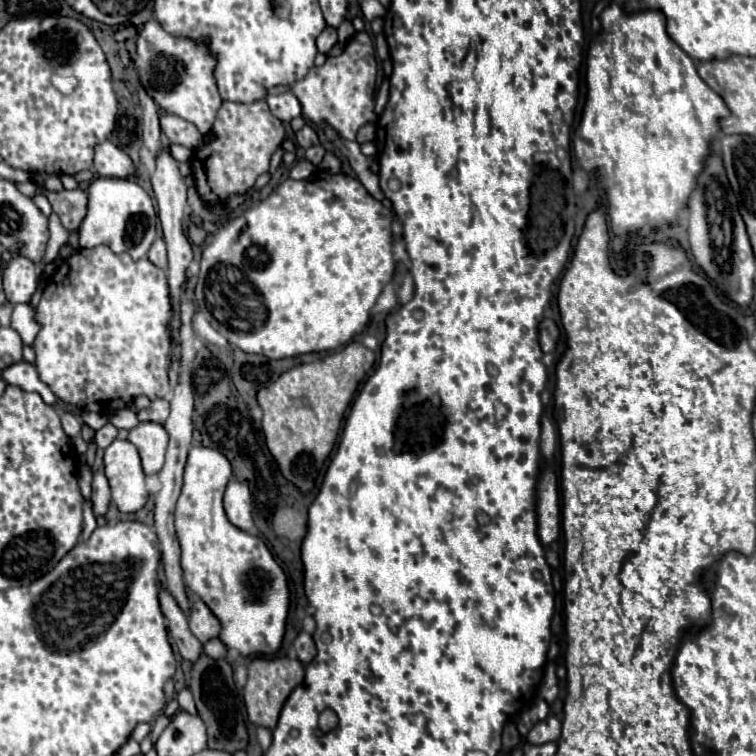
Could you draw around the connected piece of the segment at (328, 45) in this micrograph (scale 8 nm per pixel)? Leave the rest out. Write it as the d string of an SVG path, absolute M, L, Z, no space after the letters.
M327 26L327 28L319 34L319 38L317 38L317 50L319 50L321 54L327 54L327 52L333 48L335 42L337 42L337 30L331 28L331 26Z

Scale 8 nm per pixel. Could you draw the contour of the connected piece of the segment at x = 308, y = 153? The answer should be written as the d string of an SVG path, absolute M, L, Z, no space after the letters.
M319 144L319 146L311 146L311 148L305 150L305 158L307 158L313 166L319 166L321 160L323 160L323 156L325 156L325 148L323 148L321 144Z

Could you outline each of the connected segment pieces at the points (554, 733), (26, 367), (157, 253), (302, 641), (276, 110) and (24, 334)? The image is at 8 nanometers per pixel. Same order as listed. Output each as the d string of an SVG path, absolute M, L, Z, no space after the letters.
M549 714L545 720L537 722L537 724L529 730L527 740L529 740L531 744L545 744L545 742L555 742L555 740L559 740L559 736L561 736L561 722L559 722L553 714Z
M21 360L13 366L9 366L5 372L2 372L2 378L5 378L7 384L13 384L13 386L19 386L21 390L25 392L37 392L45 404L49 406L57 406L57 398L55 394L49 390L49 386L45 386L41 380L39 380L39 374L35 370L33 364Z
M157 238L149 250L149 260L159 266L159 268L167 268L167 250L165 250L165 242L163 238Z
M301 632L293 642L298 659L305 665L309 664L316 655L316 645L311 634Z
M291 92L271 94L271 96L267 96L267 104L269 104L271 114L275 118L279 118L281 122L289 122L295 116L301 116L301 104Z
M29 304L15 306L11 316L11 328L19 332L19 336L23 338L23 344L33 346L33 338L37 336L37 330L39 330L35 322L35 310Z

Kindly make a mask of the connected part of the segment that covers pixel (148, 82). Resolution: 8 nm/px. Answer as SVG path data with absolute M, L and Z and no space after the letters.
M151 20L139 34L135 64L141 84L159 104L159 108L193 122L201 134L207 134L211 130L223 100L213 78L215 58L209 54L205 44L197 44L189 38L175 38L165 32L155 20Z

